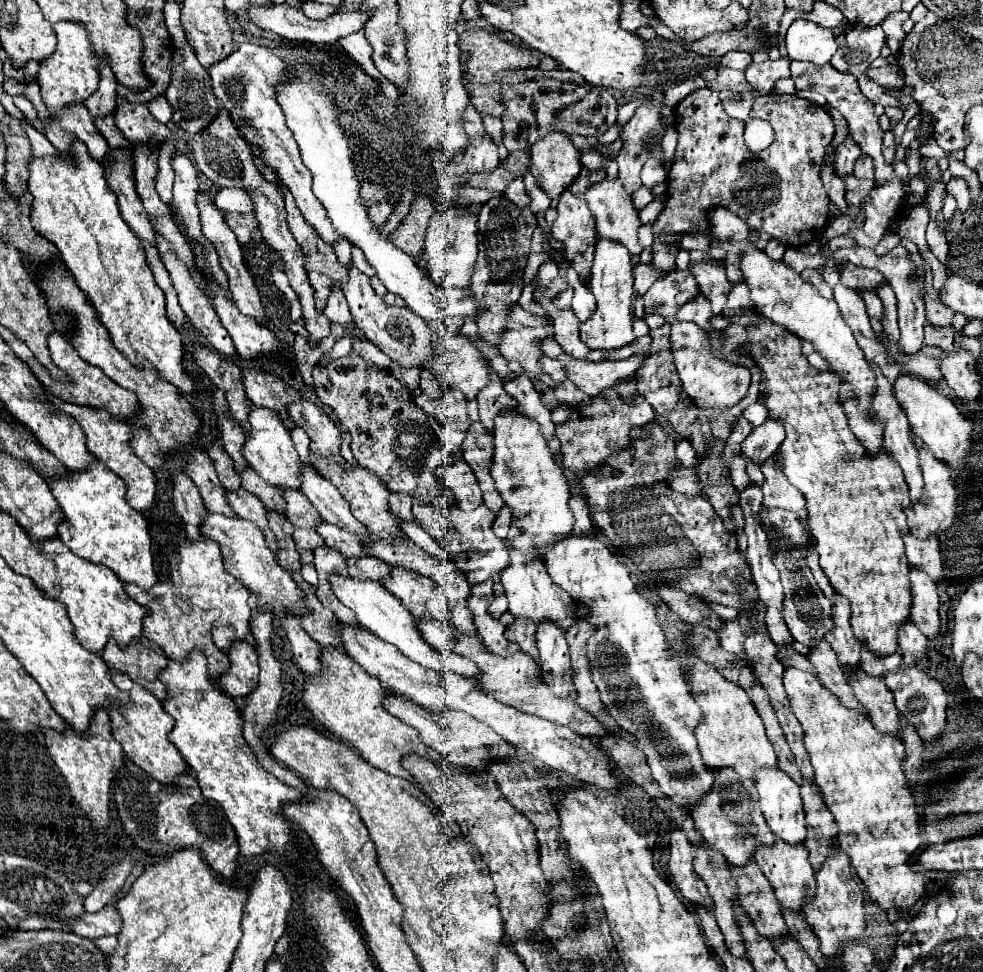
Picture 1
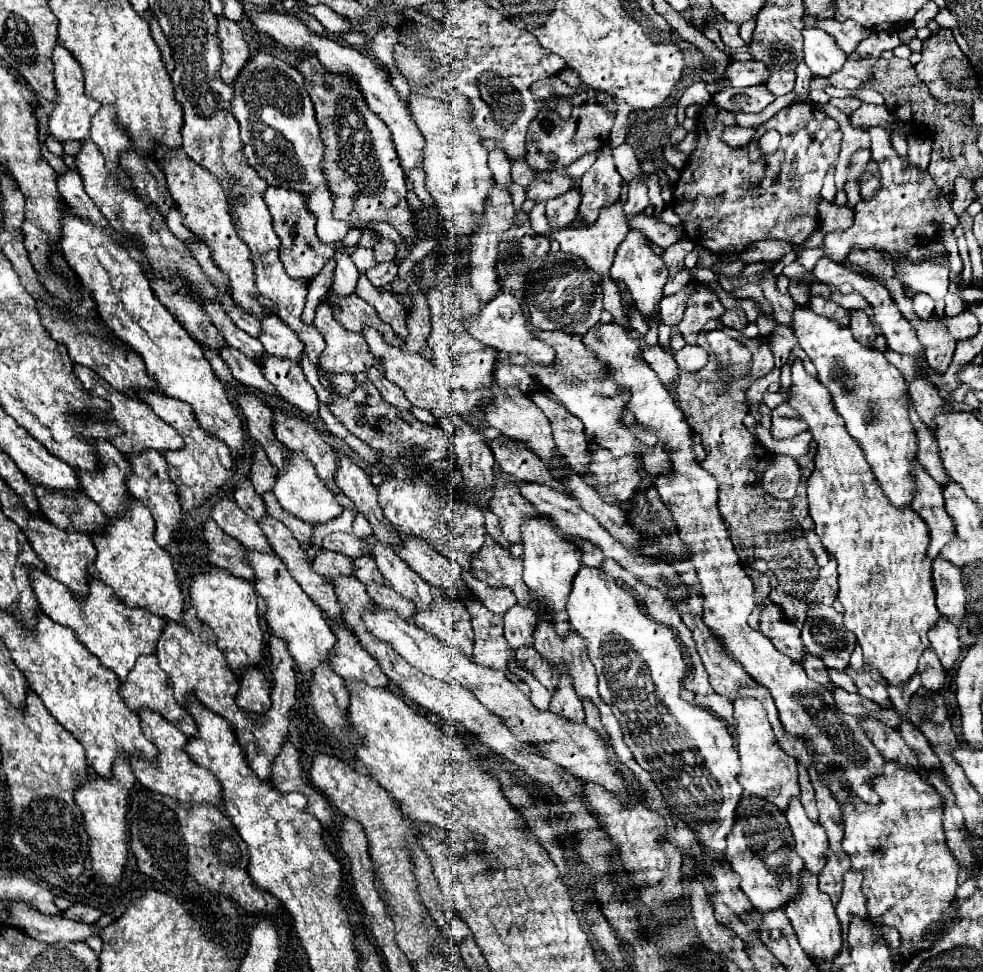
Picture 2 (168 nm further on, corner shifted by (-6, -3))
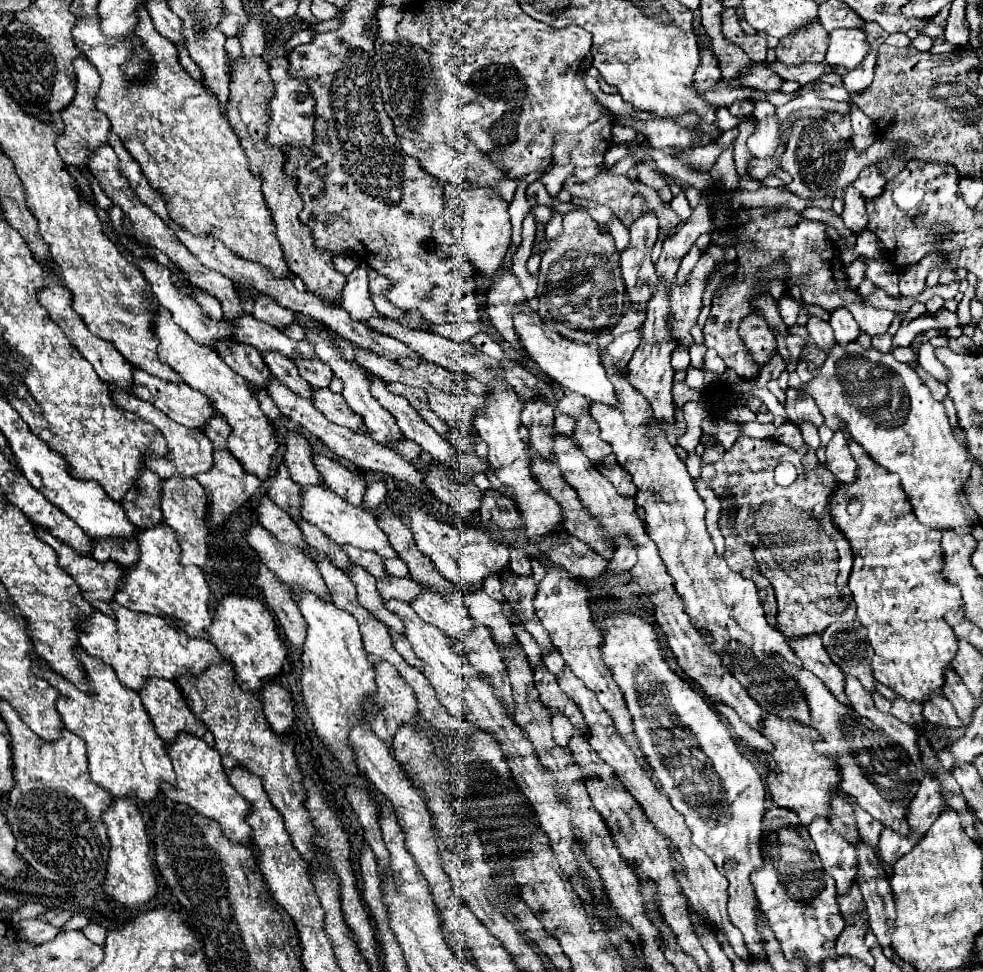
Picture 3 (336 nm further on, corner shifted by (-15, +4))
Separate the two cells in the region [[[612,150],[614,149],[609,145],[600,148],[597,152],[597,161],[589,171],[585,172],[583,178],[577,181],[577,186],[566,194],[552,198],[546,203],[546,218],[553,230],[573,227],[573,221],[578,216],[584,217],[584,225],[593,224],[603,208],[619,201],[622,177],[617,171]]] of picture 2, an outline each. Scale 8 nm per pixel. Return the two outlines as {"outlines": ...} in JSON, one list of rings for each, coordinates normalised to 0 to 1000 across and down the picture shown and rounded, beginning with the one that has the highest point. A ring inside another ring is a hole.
{"outlines":[[[[622,150],[607,156],[607,166],[595,177],[587,192],[591,198],[588,222],[594,223],[594,231],[603,230],[613,214],[630,207],[633,182],[628,176]]],[[[586,191],[555,209],[555,224],[563,237],[579,236],[588,223],[591,198]]]]}

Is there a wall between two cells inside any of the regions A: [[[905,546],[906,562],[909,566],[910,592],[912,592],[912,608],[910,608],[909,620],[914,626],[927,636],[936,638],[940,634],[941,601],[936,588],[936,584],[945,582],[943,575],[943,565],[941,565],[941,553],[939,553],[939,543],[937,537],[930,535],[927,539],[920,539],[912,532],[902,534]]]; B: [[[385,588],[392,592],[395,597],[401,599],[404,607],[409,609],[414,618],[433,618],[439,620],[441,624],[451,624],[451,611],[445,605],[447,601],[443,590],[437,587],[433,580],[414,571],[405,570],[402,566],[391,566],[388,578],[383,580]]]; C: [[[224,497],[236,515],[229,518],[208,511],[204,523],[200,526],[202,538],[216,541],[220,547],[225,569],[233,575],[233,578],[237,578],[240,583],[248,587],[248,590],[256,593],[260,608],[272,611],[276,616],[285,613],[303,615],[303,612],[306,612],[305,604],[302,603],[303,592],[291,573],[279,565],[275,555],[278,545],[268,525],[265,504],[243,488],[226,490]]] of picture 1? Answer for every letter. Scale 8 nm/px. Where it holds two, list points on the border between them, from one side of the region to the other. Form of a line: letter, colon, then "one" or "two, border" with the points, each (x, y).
A: two, border (910, 568), (913, 567), (923, 571), (936, 583)
B: one
C: two, border (236, 515), (251, 521), (262, 532), (266, 543), (274, 551)

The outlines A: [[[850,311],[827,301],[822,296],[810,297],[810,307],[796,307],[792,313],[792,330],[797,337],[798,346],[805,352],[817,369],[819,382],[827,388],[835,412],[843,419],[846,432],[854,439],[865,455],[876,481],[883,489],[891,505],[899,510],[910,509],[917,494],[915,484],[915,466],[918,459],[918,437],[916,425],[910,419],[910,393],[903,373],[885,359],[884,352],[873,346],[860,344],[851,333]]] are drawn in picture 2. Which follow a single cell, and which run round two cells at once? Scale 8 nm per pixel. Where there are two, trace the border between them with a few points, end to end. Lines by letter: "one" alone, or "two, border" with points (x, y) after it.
A: two, border (809, 307), (817, 314), (829, 317), (842, 326), (848, 327)

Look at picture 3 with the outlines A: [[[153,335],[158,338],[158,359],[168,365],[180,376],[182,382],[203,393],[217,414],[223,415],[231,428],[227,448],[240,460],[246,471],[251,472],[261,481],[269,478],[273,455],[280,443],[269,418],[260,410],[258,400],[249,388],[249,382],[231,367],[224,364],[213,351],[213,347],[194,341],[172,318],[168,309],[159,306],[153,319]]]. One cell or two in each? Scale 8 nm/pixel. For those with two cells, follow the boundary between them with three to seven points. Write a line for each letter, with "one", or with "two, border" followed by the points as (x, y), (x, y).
A: one

